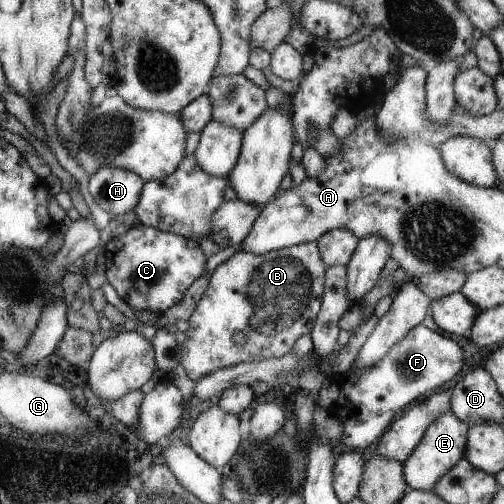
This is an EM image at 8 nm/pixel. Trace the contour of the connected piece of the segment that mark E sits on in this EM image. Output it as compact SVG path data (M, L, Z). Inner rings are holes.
M447 410L432 421L420 440L420 444L416 445L412 454L403 462L404 478L409 490L433 490L437 480L440 480L445 472L454 468L456 463L465 456L469 428L469 424L462 422L451 410Z

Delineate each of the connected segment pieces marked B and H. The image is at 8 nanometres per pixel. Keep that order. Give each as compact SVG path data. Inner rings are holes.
M317 241L284 247L263 255L239 251L218 265L211 275L208 289L187 320L191 332L187 334L186 342L181 349L181 365L188 378L196 382L200 377L224 367L278 358L290 353L300 336L312 332L323 301L326 269ZM239 330L247 336L244 346L237 346L232 338L234 332Z
M104 164L89 177L90 194L96 204L113 218L133 210L145 183L133 172Z

